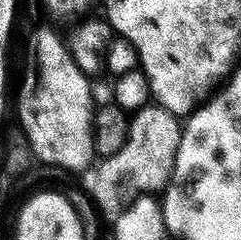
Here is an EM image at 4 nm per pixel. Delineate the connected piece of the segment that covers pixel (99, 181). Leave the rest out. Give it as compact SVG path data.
M150 102L137 109L129 117L130 129L128 138L120 150L111 156L103 156L89 169L85 177L86 188L94 195L94 200L98 203L98 208L102 211L102 216L107 222L113 222L138 196L148 196L158 194L169 184L171 176L174 174L174 163L176 162L176 150L180 146L183 125L179 117L168 111L162 105Z

